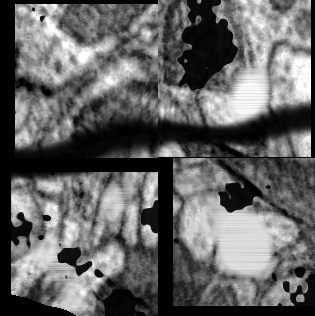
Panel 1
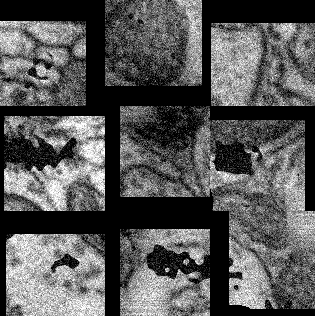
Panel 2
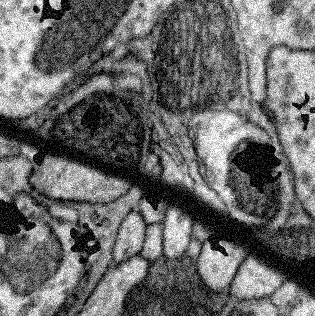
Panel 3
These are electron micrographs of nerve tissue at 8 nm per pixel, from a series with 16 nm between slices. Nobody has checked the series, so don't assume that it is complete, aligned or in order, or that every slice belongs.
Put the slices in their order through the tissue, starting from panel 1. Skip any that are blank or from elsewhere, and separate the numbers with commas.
1, 3, 2

